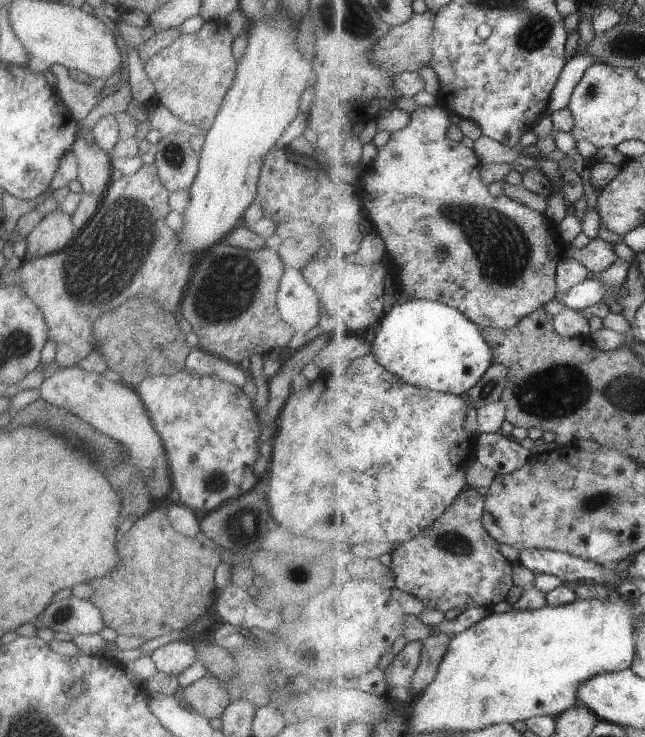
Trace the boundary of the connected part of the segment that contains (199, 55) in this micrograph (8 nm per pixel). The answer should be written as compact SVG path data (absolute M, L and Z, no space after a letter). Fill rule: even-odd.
M208 19L196 32L178 35L144 64L148 80L155 87L151 104L165 107L188 126L188 133L204 136L214 122L223 96L232 86L237 64L231 54L232 40L225 23Z

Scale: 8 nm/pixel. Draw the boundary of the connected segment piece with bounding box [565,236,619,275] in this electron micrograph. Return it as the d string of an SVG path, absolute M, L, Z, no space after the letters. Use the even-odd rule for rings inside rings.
M598 236L583 249L573 247L572 242L565 244L565 252L567 257L583 262L589 271L594 271L597 275L610 268L619 259L613 242L601 239Z

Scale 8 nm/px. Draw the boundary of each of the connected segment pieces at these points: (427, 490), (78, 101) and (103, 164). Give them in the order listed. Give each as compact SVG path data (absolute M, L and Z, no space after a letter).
M370 353L357 358L353 362L353 368L359 364L359 378L361 378L361 390L355 398L351 398L347 392L349 390L329 390L323 384L323 376L319 372L309 371L296 381L290 390L288 398L285 400L278 416L275 420L275 434L271 439L272 454L268 464L269 485L265 492L268 512L271 523L282 527L293 535L309 536L317 540L327 540L327 542L349 542L347 548L353 544L361 542L371 542L371 540L391 540L397 545L408 542L416 538L425 528L433 525L455 502L467 486L467 466L475 460L477 438L469 438L463 422L467 411L470 410L465 396L453 396L440 391L416 388L403 384L397 375L389 374L383 365L380 364L376 355Z
M51 65L48 70L57 82L55 92L73 120L81 121L86 119L89 110L102 99L101 97L97 99L99 90L86 84L74 82L71 78L68 78L66 69L63 66Z
M76 135L69 150L76 161L76 180L82 191L101 199L110 182L113 168L109 155L95 142L89 143L82 135Z

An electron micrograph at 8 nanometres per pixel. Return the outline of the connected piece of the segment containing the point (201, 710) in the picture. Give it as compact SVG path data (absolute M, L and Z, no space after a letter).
M208 674L188 686L181 687L179 692L185 705L207 720L221 717L231 703L219 680Z

